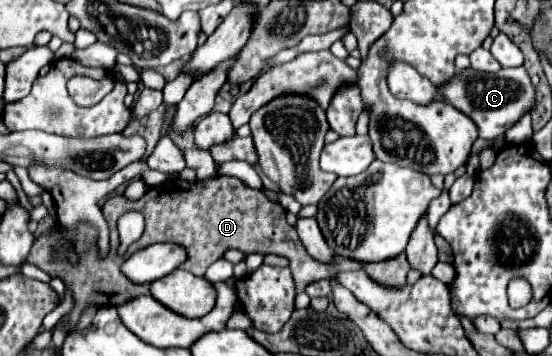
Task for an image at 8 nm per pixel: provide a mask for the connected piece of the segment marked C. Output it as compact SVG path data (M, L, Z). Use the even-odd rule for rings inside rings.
M524 66L520 68L502 68L496 74L484 74L474 68L468 68L456 74L452 80L442 84L442 96L446 102L456 106L460 112L470 116L480 132L480 138L494 140L512 128L526 112L536 106L536 88L530 82L530 76Z

